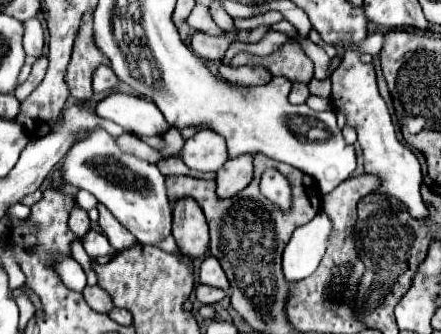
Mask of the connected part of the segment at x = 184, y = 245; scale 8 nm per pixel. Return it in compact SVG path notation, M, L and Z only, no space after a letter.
M179 199L173 203L173 237L183 255L201 257L207 251L209 231L195 199Z

